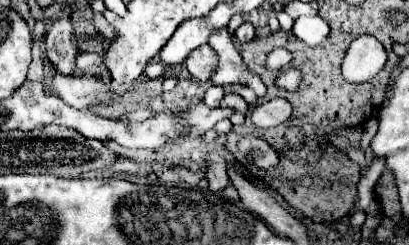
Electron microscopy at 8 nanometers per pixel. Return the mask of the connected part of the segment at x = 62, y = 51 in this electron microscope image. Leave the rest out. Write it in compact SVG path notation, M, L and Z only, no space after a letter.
M61 16L55 20L47 32L47 56L65 74L75 72L75 60L79 56L79 44L75 42L75 32L71 30L71 18Z

